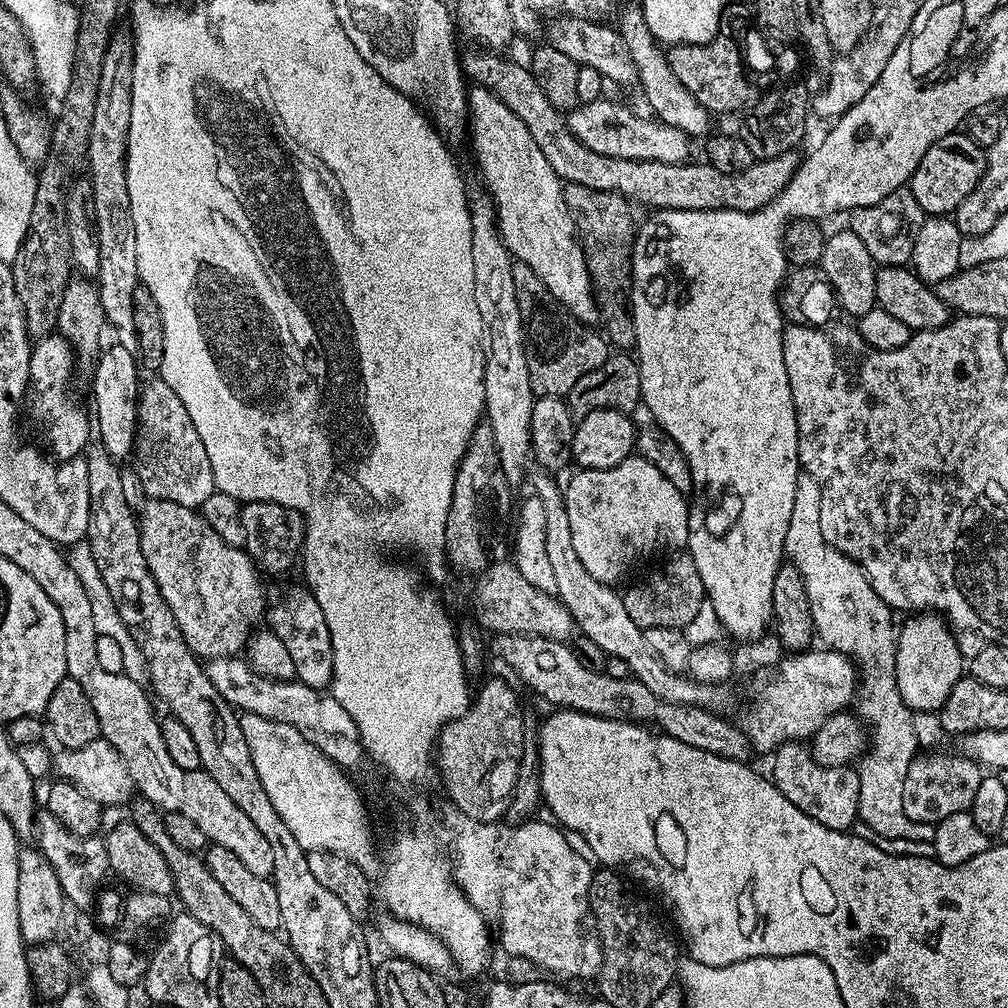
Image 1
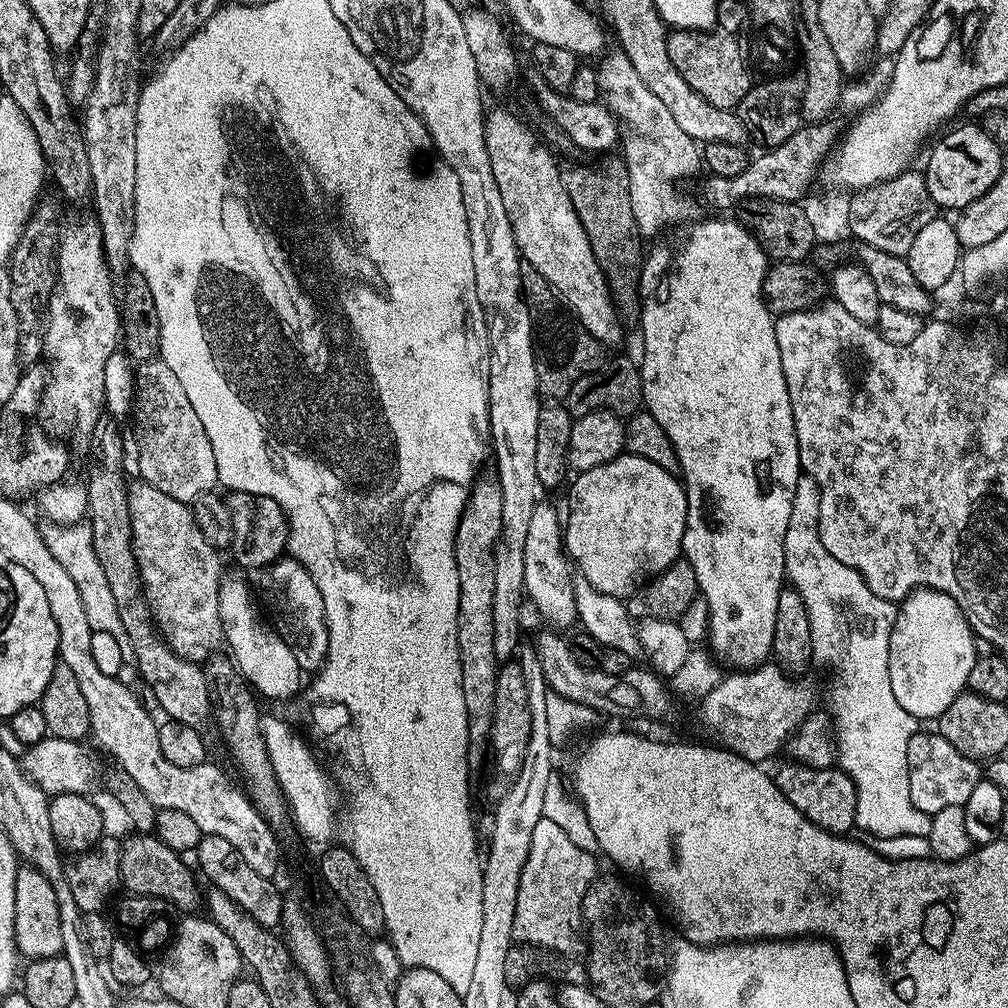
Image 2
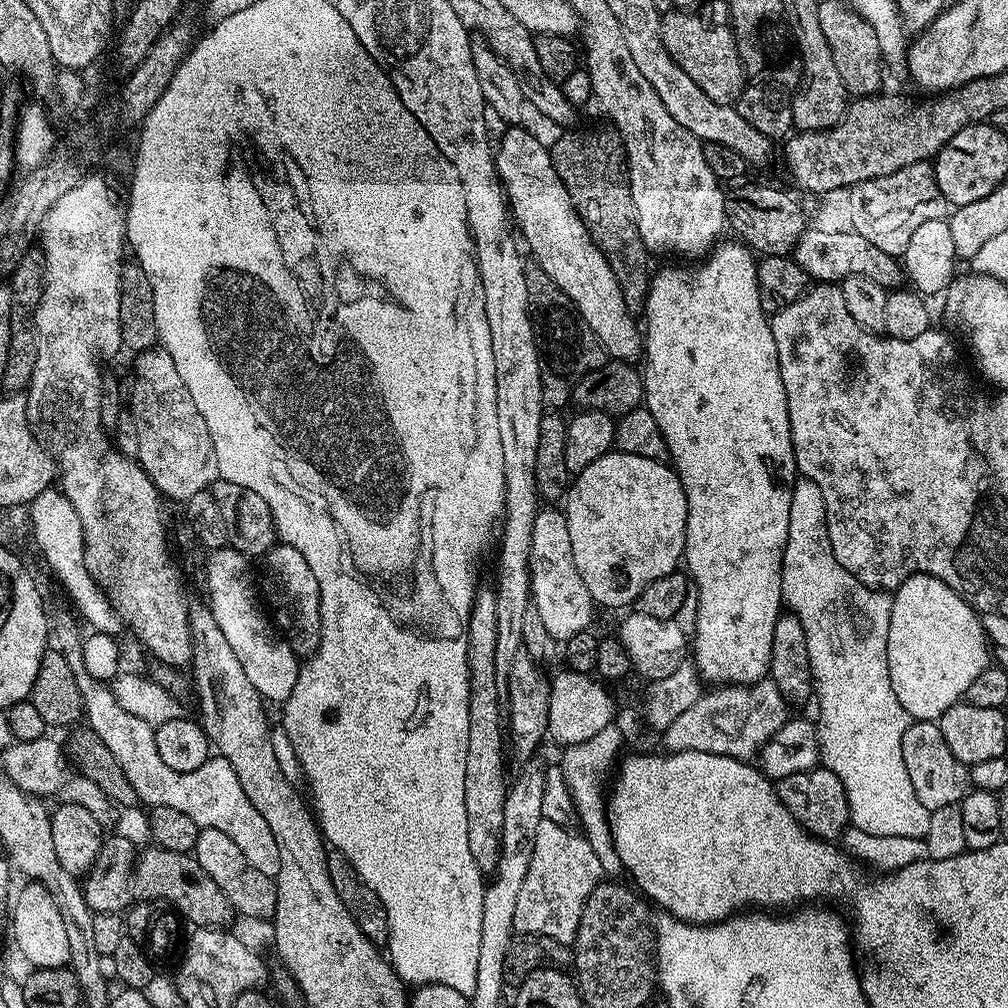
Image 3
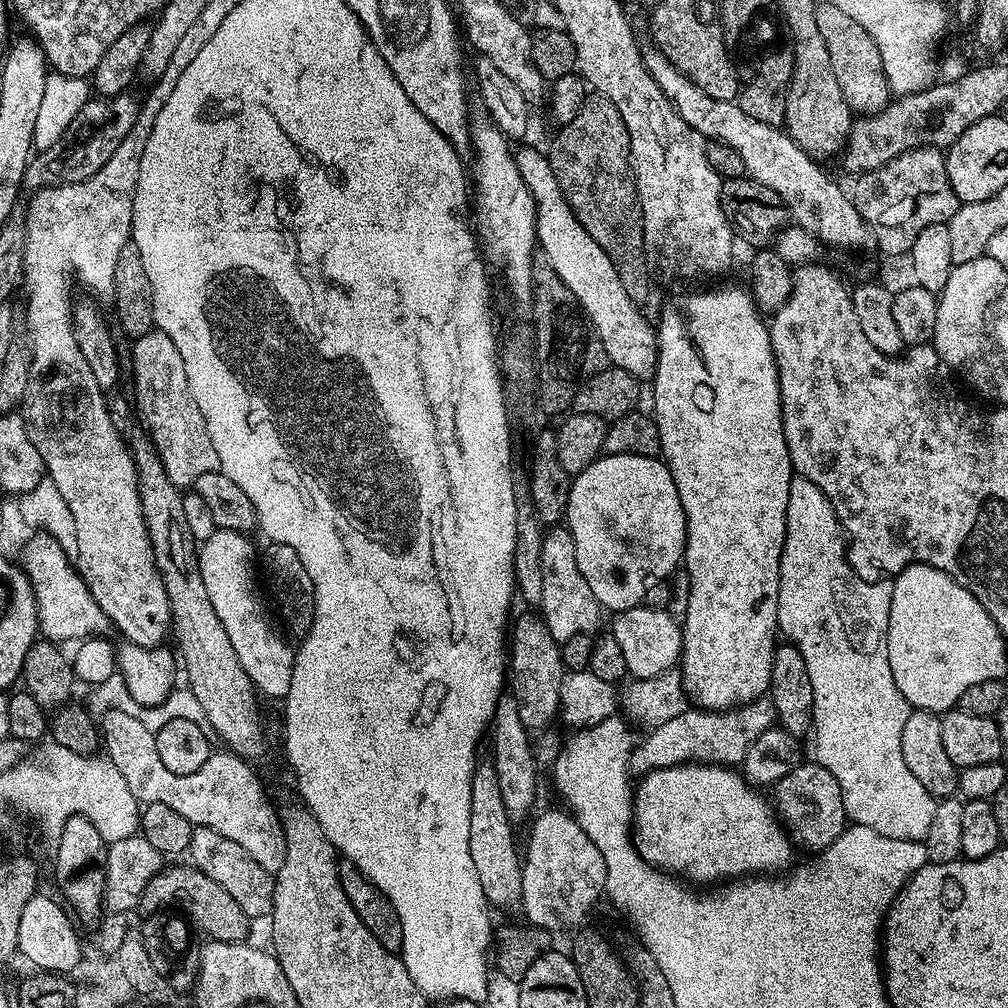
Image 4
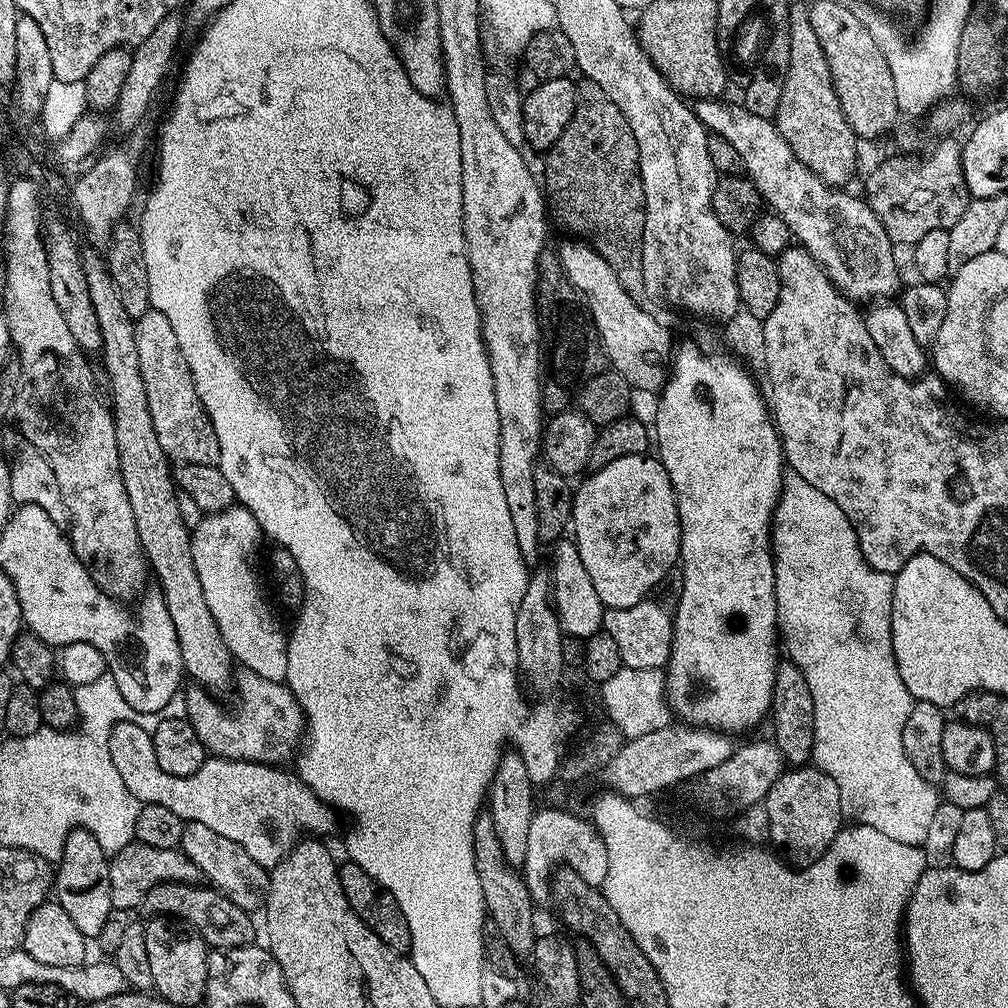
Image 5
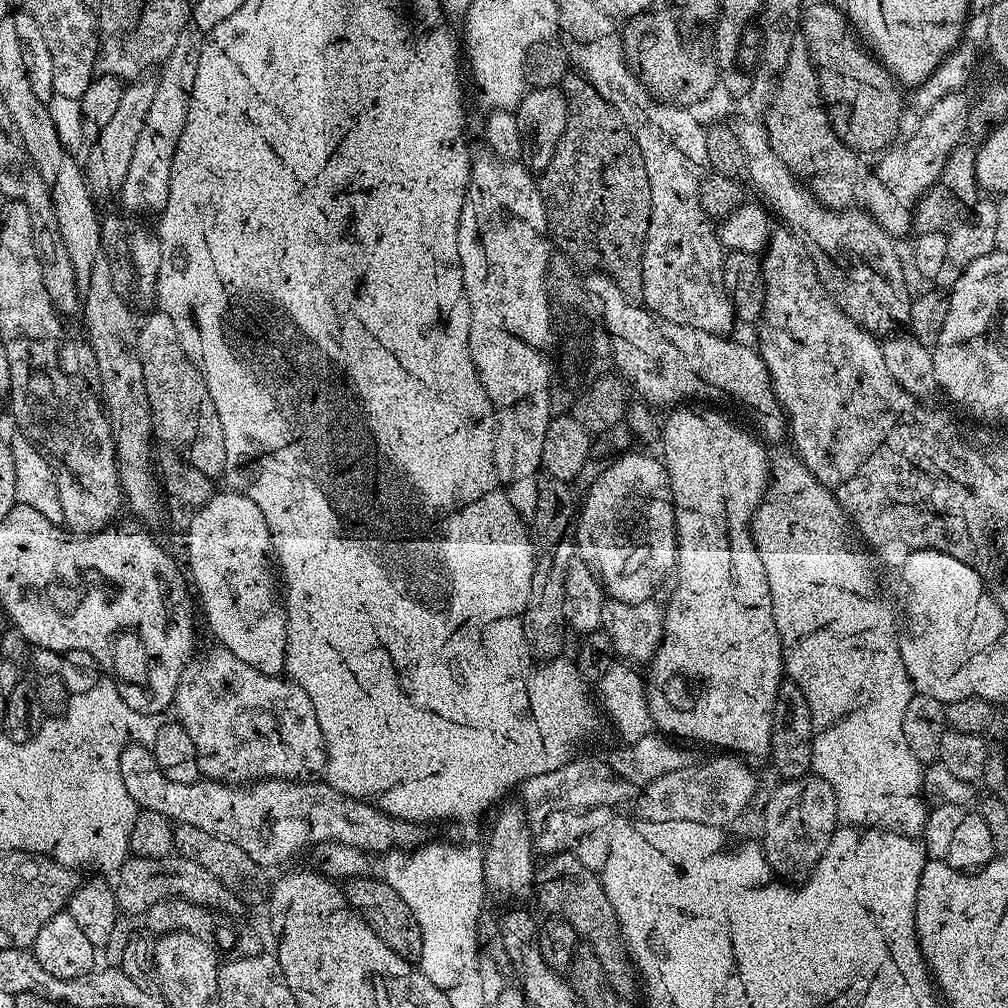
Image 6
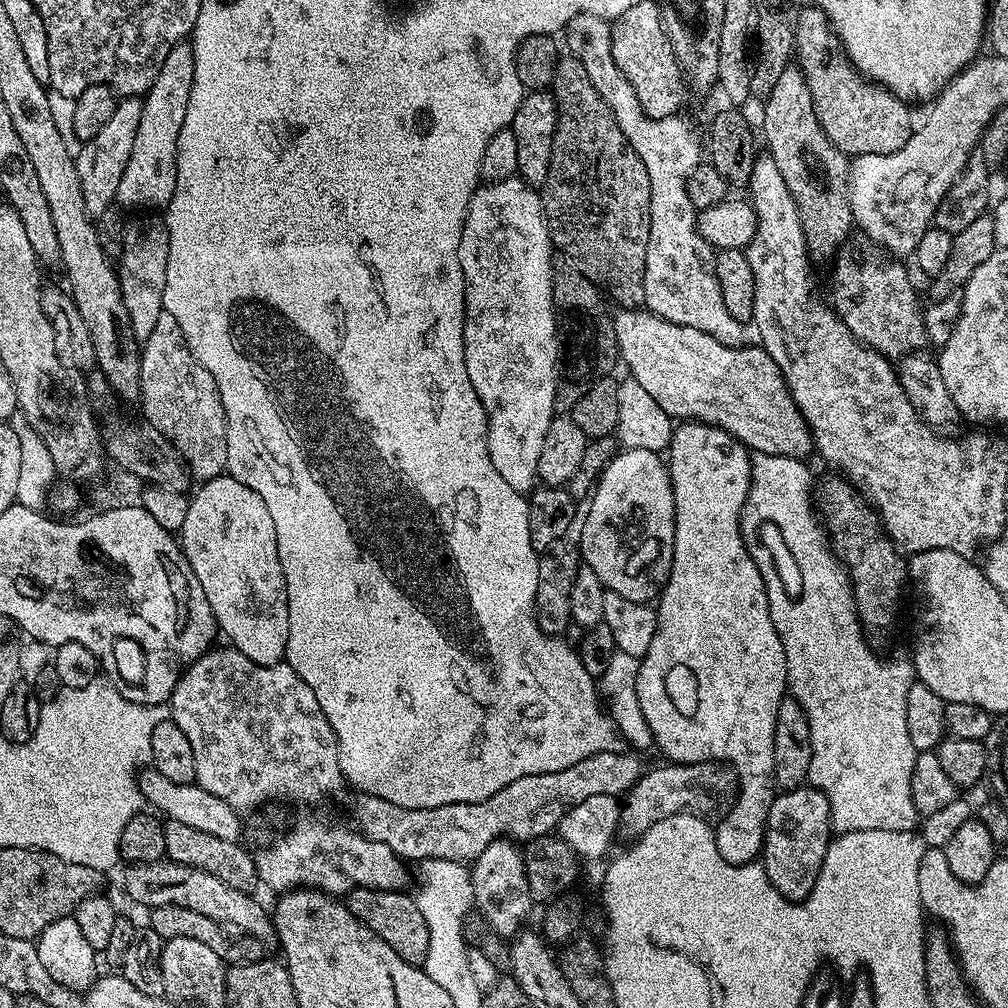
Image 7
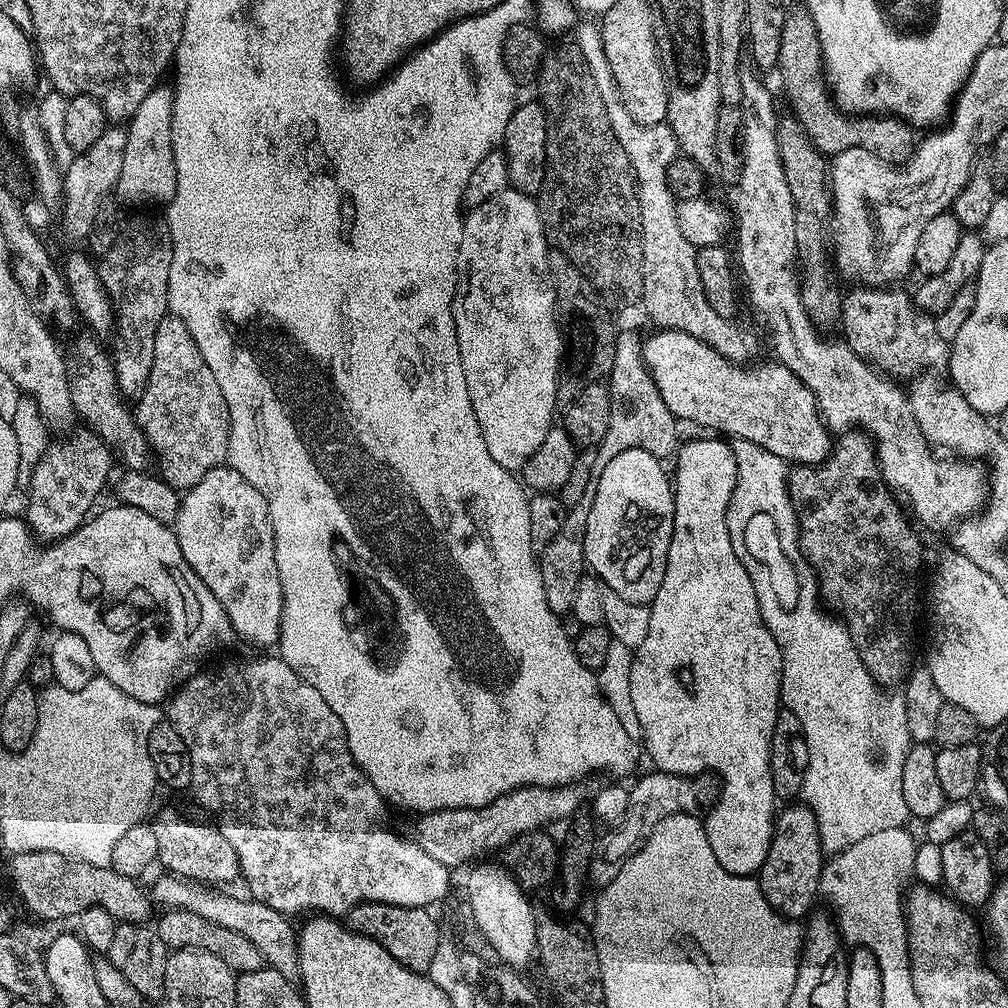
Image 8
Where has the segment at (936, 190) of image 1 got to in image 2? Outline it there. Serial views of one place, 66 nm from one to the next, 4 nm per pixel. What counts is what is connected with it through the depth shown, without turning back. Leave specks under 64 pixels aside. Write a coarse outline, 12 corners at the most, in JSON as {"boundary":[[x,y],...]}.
{"boundary":[[980,128],[945,131],[922,168],[937,209],[982,198],[1002,168]]}

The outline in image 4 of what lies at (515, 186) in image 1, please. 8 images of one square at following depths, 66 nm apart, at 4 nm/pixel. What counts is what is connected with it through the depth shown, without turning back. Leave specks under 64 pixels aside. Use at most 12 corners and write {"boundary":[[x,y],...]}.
{"boundary":[[515,153],[536,242],[611,367],[656,373],[656,328],[565,202],[547,155]]}

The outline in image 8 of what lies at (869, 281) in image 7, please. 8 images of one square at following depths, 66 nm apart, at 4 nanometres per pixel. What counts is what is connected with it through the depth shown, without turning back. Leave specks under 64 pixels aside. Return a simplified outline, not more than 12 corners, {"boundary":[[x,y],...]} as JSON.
{"boundary":[[896,286],[853,289],[840,328],[889,378],[947,369],[935,319]]}

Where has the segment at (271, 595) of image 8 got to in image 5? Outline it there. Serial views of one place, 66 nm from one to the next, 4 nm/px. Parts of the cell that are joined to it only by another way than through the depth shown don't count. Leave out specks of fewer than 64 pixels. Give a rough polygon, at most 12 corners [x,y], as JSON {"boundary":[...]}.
{"boundary":[[250,508],[191,529],[194,570],[233,661],[286,681],[286,628],[252,561]]}

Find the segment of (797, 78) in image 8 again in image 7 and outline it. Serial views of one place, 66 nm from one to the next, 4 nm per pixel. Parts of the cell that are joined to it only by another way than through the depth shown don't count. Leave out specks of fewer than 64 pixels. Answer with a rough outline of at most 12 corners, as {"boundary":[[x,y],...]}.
{"boundary":[[800,9],[794,60],[826,138],[894,154],[909,105],[865,80],[828,15]]}

